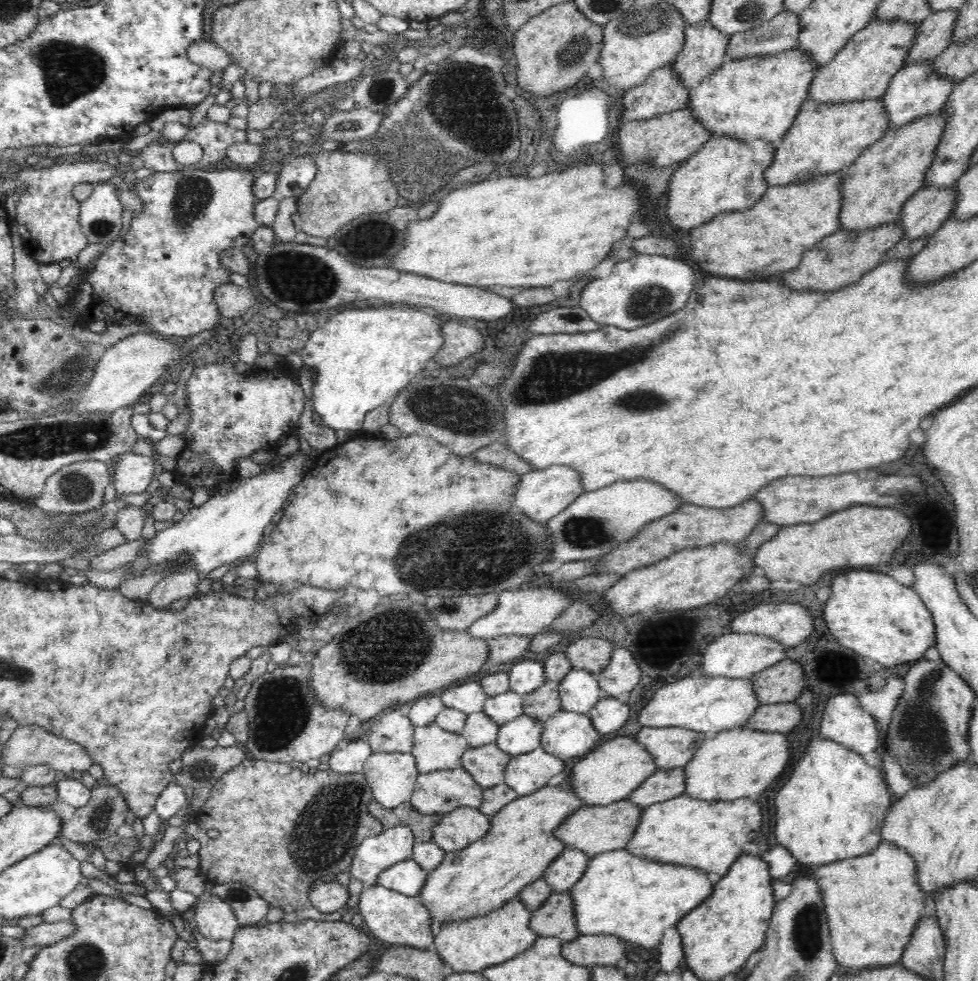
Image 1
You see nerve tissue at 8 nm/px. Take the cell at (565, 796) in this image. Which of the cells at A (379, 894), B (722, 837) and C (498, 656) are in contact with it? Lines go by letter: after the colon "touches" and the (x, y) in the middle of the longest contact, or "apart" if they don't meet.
A: touches (425, 906)
B: apart
C: apart

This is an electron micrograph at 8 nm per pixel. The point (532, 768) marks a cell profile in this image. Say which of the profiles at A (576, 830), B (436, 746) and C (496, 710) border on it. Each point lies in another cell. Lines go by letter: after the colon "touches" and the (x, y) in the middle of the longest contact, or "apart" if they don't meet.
A: apart
B: apart
C: apart

